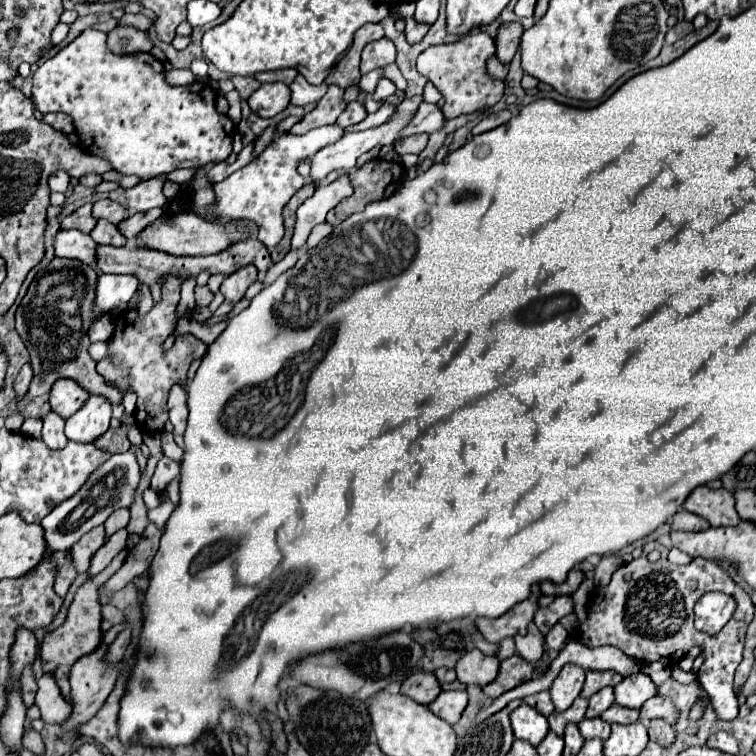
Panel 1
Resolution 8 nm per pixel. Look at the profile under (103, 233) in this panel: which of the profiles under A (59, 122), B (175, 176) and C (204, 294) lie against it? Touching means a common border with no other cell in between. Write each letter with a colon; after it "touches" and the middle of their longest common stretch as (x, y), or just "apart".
A: apart
B: apart
C: apart

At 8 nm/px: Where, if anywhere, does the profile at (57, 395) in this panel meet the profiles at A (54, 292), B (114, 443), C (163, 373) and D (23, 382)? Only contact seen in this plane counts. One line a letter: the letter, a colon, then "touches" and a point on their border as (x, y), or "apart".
A: touches (71, 379)
B: apart
C: apart
D: apart

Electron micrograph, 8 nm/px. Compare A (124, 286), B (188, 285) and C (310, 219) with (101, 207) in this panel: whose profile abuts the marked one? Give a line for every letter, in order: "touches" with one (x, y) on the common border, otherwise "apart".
A: apart
B: apart
C: apart

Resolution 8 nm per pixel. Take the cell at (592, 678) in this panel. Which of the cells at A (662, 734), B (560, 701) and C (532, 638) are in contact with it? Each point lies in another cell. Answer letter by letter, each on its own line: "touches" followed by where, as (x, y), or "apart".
A: apart
B: touches (583, 683)
C: apart

